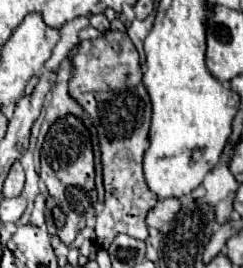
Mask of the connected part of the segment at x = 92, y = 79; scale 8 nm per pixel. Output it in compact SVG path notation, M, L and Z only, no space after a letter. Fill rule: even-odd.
M109 31L93 41L81 41L71 63L73 77L69 81L69 95L93 119L103 163L105 209L97 215L95 223L97 243L107 249L119 233L143 241L147 239L145 215L153 209L153 205L157 205L157 195L147 187L141 169L143 153L149 147L147 135L151 125L151 101L141 81L143 71L139 53L127 33Z

